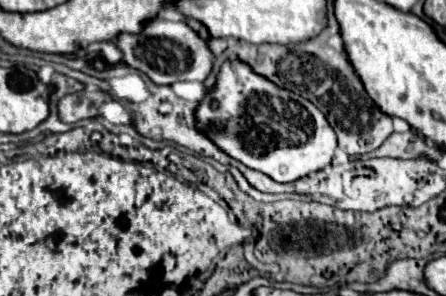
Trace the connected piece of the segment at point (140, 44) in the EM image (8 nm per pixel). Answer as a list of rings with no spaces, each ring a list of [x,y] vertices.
[[[150,20],[144,24],[140,34],[120,34],[116,38],[118,48],[124,54],[124,62],[150,76],[156,84],[174,84],[176,80],[196,80],[204,82],[212,72],[212,52],[186,22],[168,22],[168,20]]]

